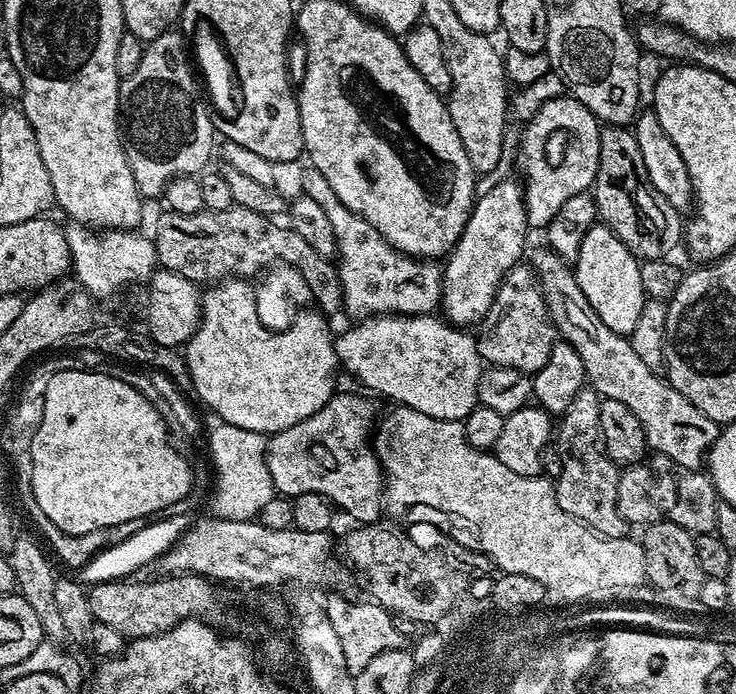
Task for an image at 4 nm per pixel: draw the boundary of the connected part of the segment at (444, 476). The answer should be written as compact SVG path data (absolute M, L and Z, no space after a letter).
M403 406L393 407L393 412L389 414L388 417L384 420L384 428L388 431L388 436L380 436L375 437L374 444L378 449L378 459L380 462L380 466L382 469L382 504L386 509L387 515L388 512L392 516L397 516L398 519L401 520L399 523L401 525L404 524L433 524L436 528L441 528L444 532L449 532L452 535L451 539L455 541L455 543L461 544L462 546L466 546L467 548L473 548L476 552L481 552L482 555L488 557L489 561L493 565L496 564L500 567L499 571L501 573L509 572L510 574L526 574L526 578L534 578L537 582L542 582L542 586L544 587L545 593L557 596L560 600L596 600L599 596L604 596L607 592L624 592L627 588L636 588L641 583L642 585L646 580L646 554L644 553L643 543L639 539L632 540L633 538L625 538L623 540L611 540L610 538L606 538L605 536L599 536L597 532L591 532L585 524L580 524L574 518L570 518L566 514L566 510L562 510L562 506L558 506L558 498L556 497L556 490L551 479L544 480L545 478L541 478L540 476L523 476L522 474L514 474L514 470L509 470L506 466L502 466L502 462L498 462L498 458L491 451L481 450L479 448L472 448L470 446L470 442L466 438L466 434L464 433L464 425L459 420L443 420L442 418L430 418L426 414L422 414L418 410L414 410L413 408L406 408Z

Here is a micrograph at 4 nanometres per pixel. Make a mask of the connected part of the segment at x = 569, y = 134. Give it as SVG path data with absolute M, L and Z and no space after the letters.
M565 94L546 102L532 115L532 119L523 125L520 132L518 151L519 167L524 167L524 205L529 229L547 229L550 218L562 210L563 204L570 202L579 192L588 192L595 185L598 174L598 154L600 153L601 123L582 102L578 102L570 94Z

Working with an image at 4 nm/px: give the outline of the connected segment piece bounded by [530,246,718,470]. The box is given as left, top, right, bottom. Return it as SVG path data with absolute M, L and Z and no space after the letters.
M541 246L530 259L530 267L536 273L540 290L544 293L548 317L552 319L559 339L578 350L584 379L590 387L603 399L622 402L622 406L638 418L647 447L651 451L653 448L653 453L670 458L683 468L699 469L717 438L718 425L699 412L685 396L678 394L678 390L674 390L657 369L646 366L646 362L634 354L629 337L618 335L600 321L594 306L586 302L586 294L582 294L582 286L578 286L578 278L569 261L551 248Z

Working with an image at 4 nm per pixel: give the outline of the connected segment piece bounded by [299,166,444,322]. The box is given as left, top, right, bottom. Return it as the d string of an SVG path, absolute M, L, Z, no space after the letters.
M305 168L300 176L299 191L314 198L314 202L322 206L326 218L330 218L330 226L334 226L340 285L344 295L343 311L349 312L356 322L368 316L426 316L435 313L441 307L444 295L441 265L435 259L407 256L405 252L391 248L364 216L342 203L317 168Z

